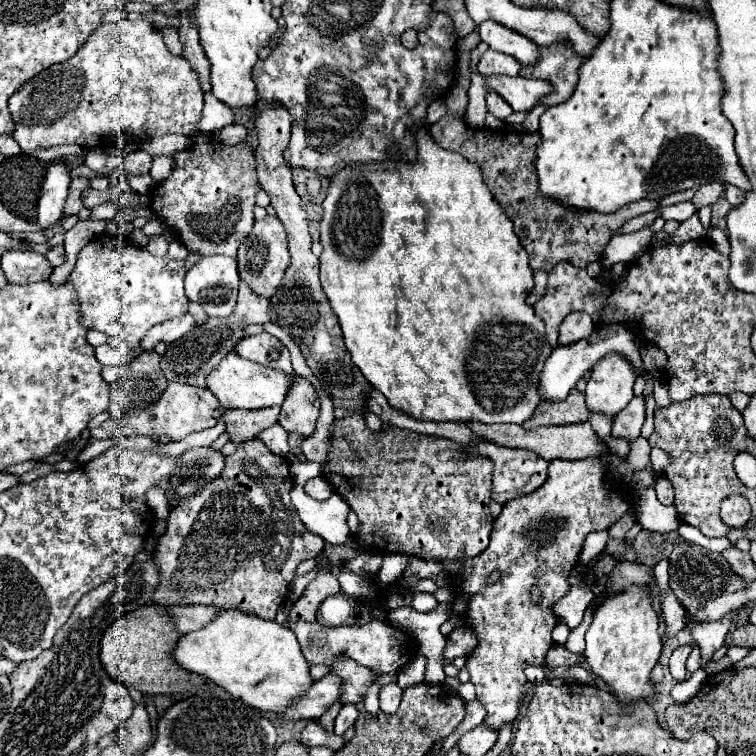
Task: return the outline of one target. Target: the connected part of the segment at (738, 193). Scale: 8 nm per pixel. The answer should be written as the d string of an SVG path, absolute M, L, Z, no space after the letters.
M726 184L726 192L724 192L724 198L732 204L732 206L740 206L744 202L744 192L740 188L734 188L730 184Z

